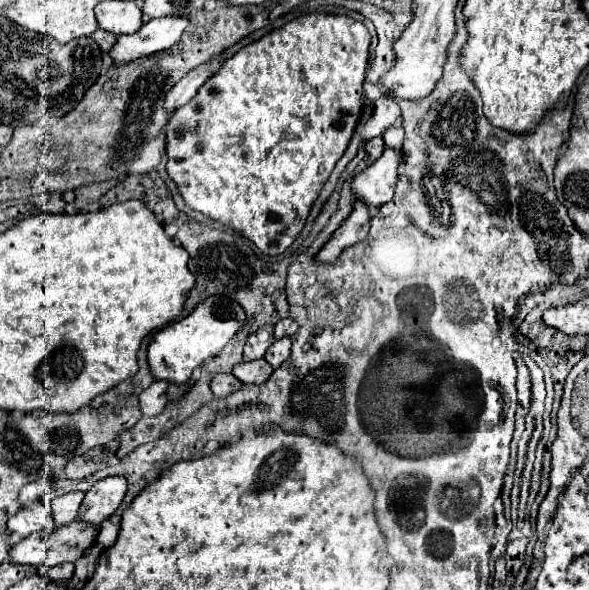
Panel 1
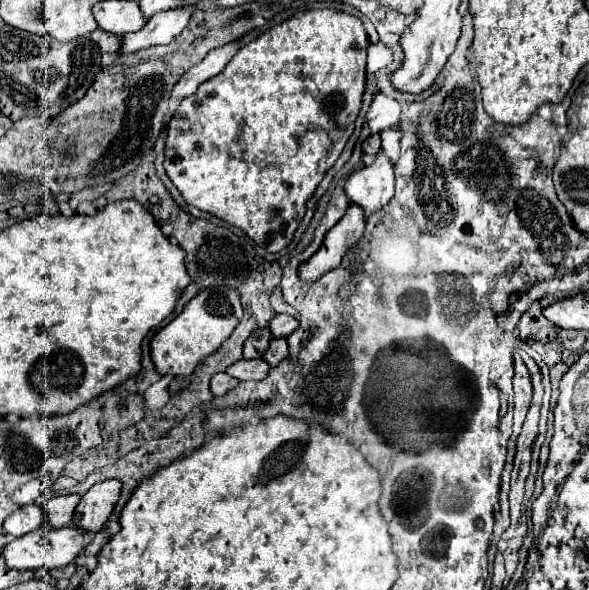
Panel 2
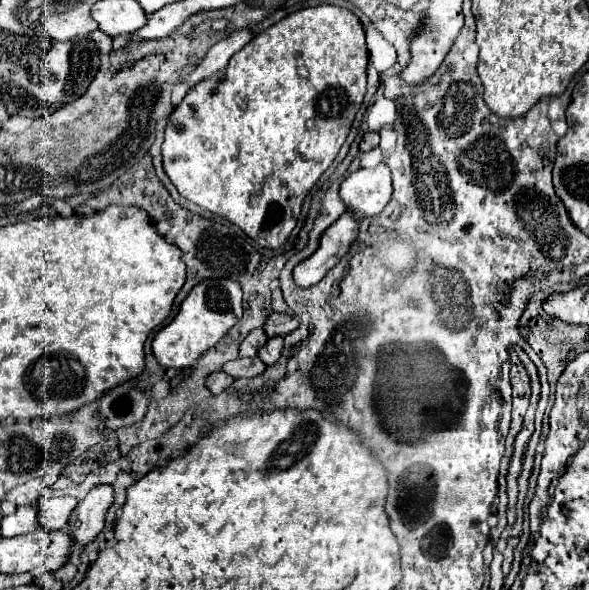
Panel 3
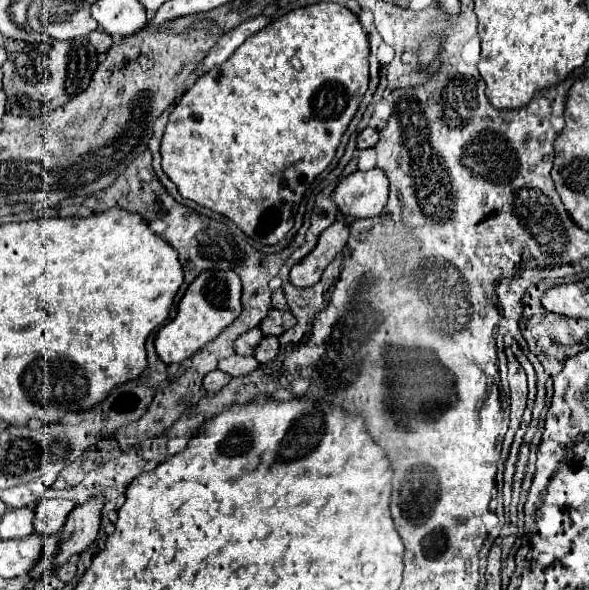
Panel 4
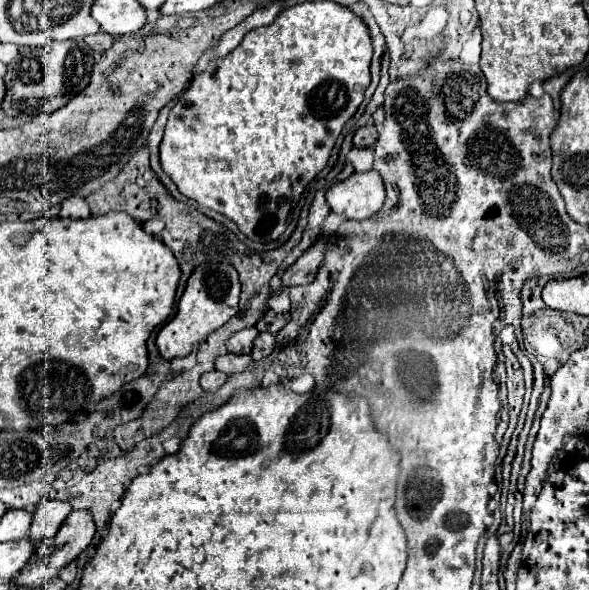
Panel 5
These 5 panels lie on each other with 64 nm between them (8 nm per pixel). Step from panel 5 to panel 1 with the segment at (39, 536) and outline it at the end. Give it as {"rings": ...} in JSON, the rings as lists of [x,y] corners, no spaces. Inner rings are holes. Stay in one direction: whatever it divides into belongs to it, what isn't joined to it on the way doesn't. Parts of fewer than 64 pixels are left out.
{"rings":[[[70,492],[70,494],[64,494],[64,496],[54,498],[50,502],[50,512],[52,512],[54,524],[56,526],[66,526],[66,524],[74,522],[82,498],[84,498],[82,492]]]}

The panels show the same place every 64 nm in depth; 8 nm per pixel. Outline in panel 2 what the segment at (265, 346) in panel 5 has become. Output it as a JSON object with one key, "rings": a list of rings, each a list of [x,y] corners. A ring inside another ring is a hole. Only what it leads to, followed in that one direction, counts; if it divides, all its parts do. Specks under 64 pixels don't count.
{"rings":[[[272,338],[268,350],[262,354],[262,358],[264,358],[270,366],[276,366],[280,360],[284,360],[286,354],[288,354],[286,338]]]}

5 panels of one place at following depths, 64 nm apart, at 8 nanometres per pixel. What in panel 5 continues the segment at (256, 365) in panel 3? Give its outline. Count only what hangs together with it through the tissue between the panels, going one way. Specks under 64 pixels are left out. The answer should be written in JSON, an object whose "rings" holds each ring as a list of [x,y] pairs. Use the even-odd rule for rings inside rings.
{"rings":[[[222,354],[222,356],[216,358],[214,368],[230,376],[230,374],[242,372],[250,362],[252,362],[250,356],[242,356],[242,354]]]}

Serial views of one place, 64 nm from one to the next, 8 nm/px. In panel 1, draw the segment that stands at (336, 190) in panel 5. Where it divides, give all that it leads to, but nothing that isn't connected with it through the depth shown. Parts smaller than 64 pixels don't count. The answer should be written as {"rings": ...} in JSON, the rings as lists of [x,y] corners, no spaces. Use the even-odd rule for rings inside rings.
{"rings":[[[384,150],[376,162],[372,162],[366,170],[352,178],[350,188],[354,196],[362,200],[368,208],[378,208],[390,202],[398,180],[398,166],[398,152]]]}

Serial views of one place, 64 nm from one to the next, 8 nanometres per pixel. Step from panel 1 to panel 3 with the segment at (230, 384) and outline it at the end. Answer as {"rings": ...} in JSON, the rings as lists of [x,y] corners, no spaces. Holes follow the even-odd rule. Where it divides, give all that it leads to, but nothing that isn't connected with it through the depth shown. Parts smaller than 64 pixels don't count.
{"rings":[[[214,372],[214,374],[210,374],[208,378],[206,378],[206,388],[212,392],[212,394],[220,394],[220,392],[224,392],[230,384],[232,384],[234,380],[226,374],[226,372]]]}

